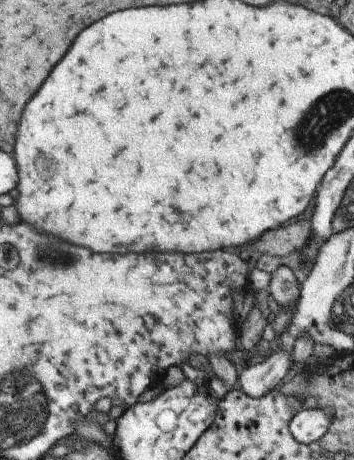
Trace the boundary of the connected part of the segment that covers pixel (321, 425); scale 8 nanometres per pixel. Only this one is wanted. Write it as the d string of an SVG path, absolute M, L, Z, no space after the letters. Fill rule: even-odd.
M306 406L291 419L289 429L297 443L309 444L319 441L327 433L330 423L325 408Z

